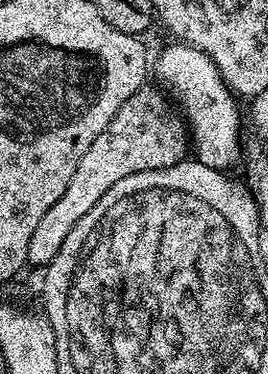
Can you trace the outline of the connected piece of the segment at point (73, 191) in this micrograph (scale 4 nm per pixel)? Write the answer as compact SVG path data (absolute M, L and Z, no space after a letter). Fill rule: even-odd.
M146 84L137 90L135 96L131 96L131 100L127 100L123 108L115 112L111 124L107 124L107 128L95 136L95 144L91 144L83 160L79 160L79 168L75 168L75 176L71 176L67 192L63 192L63 196L59 196L59 200L47 208L47 213L43 220L39 220L31 236L31 244L27 244L30 267L48 267L49 262L59 256L59 248L63 248L67 232L71 232L71 228L75 228L75 224L79 224L79 220L83 220L83 216L87 216L87 212L91 212L99 200L103 200L107 190L119 184L119 180L135 172L171 168L186 157L186 123L171 105L170 99L160 89L152 90L151 86Z

